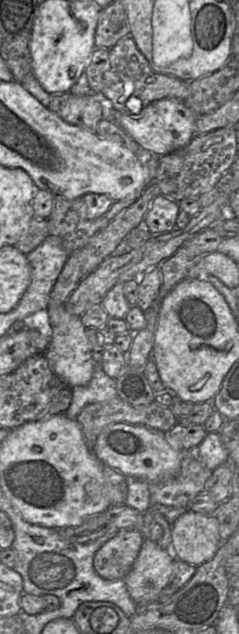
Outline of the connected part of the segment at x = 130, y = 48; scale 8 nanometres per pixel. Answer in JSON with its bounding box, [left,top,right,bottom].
[101,36,190,115]

